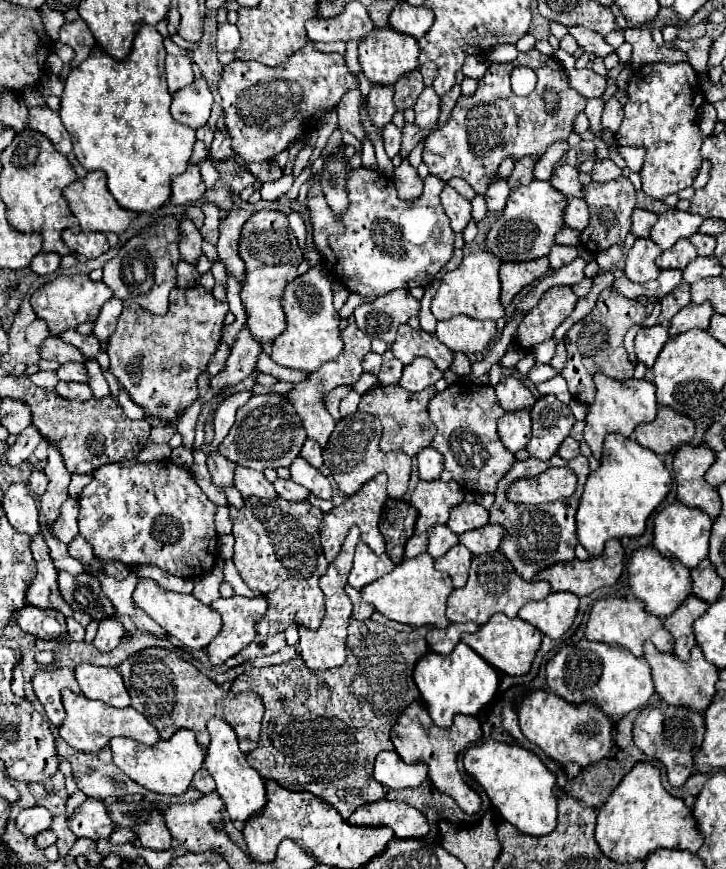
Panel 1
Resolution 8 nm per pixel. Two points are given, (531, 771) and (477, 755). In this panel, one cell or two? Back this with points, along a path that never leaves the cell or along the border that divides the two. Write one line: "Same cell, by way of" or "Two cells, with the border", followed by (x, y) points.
Same cell, by way of (512, 766)

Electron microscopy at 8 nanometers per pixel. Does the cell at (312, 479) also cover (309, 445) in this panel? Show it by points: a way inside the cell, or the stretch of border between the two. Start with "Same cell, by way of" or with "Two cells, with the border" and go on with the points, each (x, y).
Two cells, with the border (299, 455), (302, 458), (304, 458), (305, 461), (308, 461), (312, 466), (314, 466), (314, 468), (320, 469)

